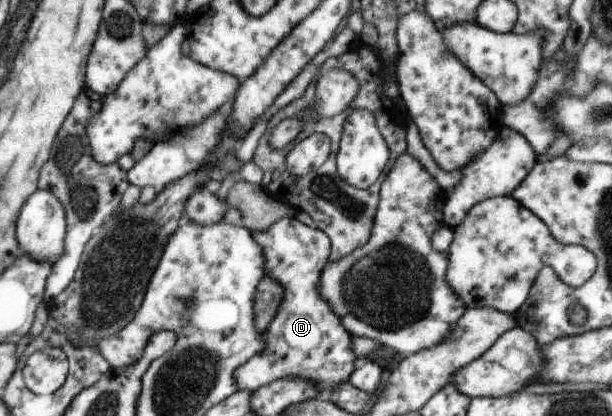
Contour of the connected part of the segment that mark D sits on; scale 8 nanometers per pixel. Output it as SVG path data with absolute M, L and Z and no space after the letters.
M285 217L281 223L275 222L267 231L251 233L251 237L255 239L255 243L263 253L263 274L283 287L283 299L277 307L275 317L269 321L269 327L261 334L265 349L234 372L237 390L253 392L277 379L303 379L313 381L322 393L320 398L326 397L333 387L347 381L359 361L351 348L350 334L341 325L339 317L331 311L329 303L319 295L321 291L317 289L321 271L328 263L331 243L323 231L315 227L306 227L294 217Z

